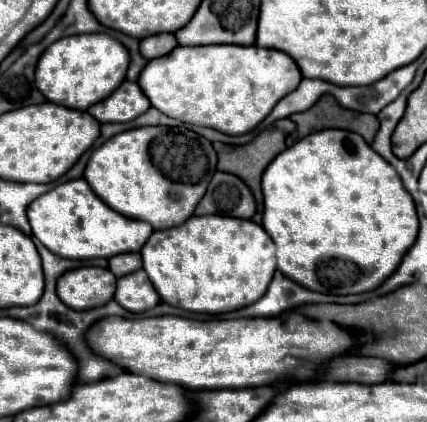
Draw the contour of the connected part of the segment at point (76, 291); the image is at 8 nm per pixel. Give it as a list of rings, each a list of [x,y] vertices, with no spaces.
[[[78,267],[58,279],[58,297],[62,303],[82,311],[106,305],[110,289],[116,289],[116,277],[110,269],[102,267]]]

